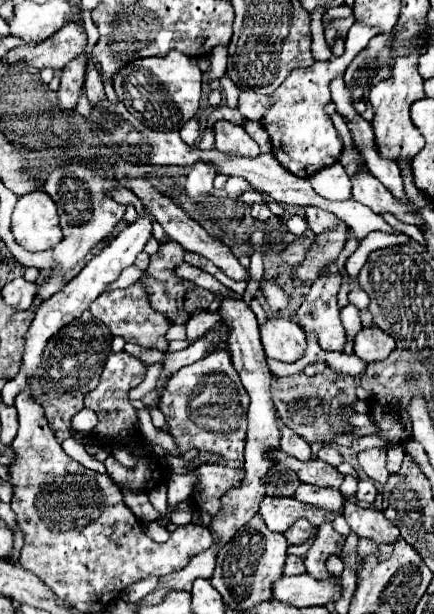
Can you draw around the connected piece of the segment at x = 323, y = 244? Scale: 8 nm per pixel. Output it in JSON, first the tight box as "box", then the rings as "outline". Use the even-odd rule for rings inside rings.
{"box":[295,221,345,281],"outline":[[[337,221],[337,227],[333,231],[329,231],[327,235],[319,235],[317,245],[305,255],[303,265],[295,267],[301,281],[315,281],[321,275],[321,271],[325,269],[325,265],[339,257],[339,253],[343,249],[343,239],[345,239],[343,227],[345,227],[345,223]]]}

